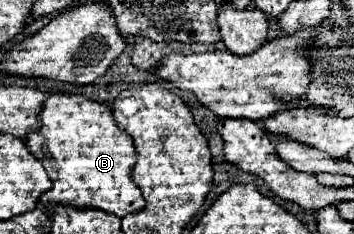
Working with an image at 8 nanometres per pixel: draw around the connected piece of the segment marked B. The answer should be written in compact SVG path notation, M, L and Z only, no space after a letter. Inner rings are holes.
M51 94L45 100L39 120L41 120L41 128L37 132L29 132L27 148L45 166L53 182L53 188L41 196L41 204L45 208L57 206L57 204L65 204L73 208L97 208L123 218L145 206L141 190L131 178L131 170L137 160L133 140L125 134L125 130L121 130L115 124L113 114L105 104L87 100L81 94Z

